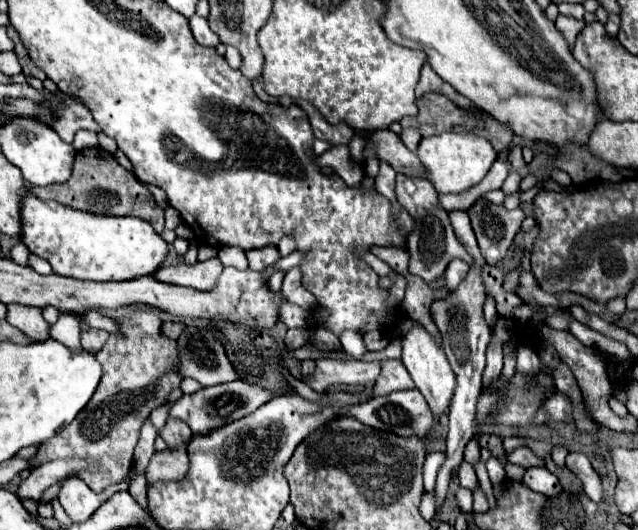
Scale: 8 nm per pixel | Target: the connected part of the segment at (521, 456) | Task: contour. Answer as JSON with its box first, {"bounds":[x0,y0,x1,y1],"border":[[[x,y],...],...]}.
{"bounds":[507,446,545,470],"border":[[[521,446],[521,448],[513,450],[513,452],[507,456],[507,460],[509,460],[511,464],[523,466],[525,470],[527,470],[529,466],[545,466],[545,462],[543,462],[541,458],[537,458],[537,456],[535,456],[529,448],[525,448],[525,446]]]}

